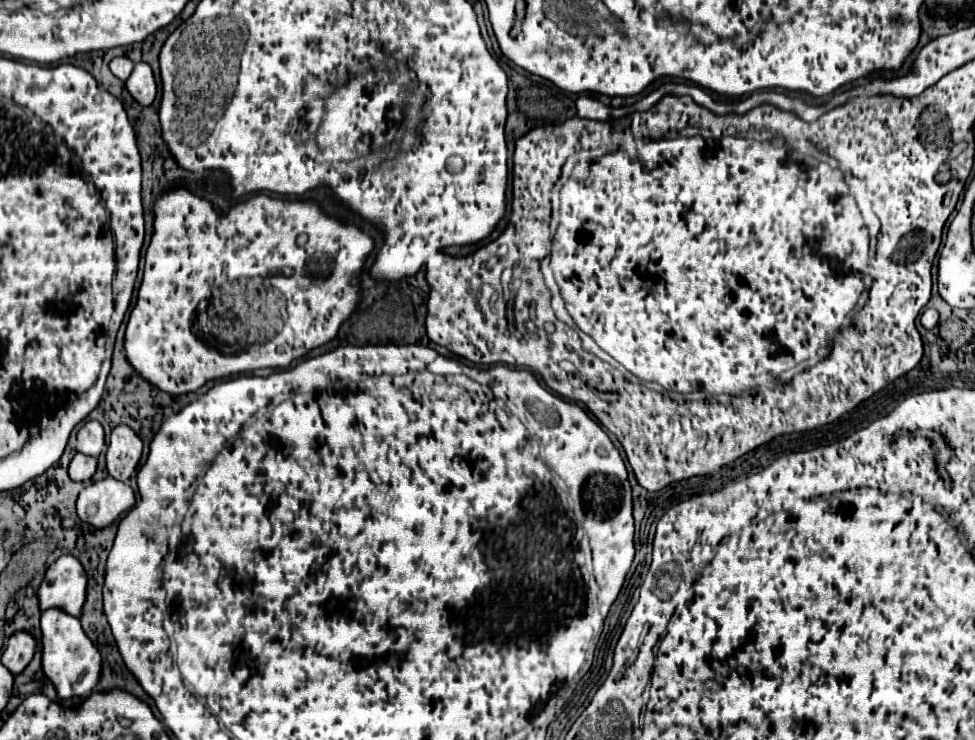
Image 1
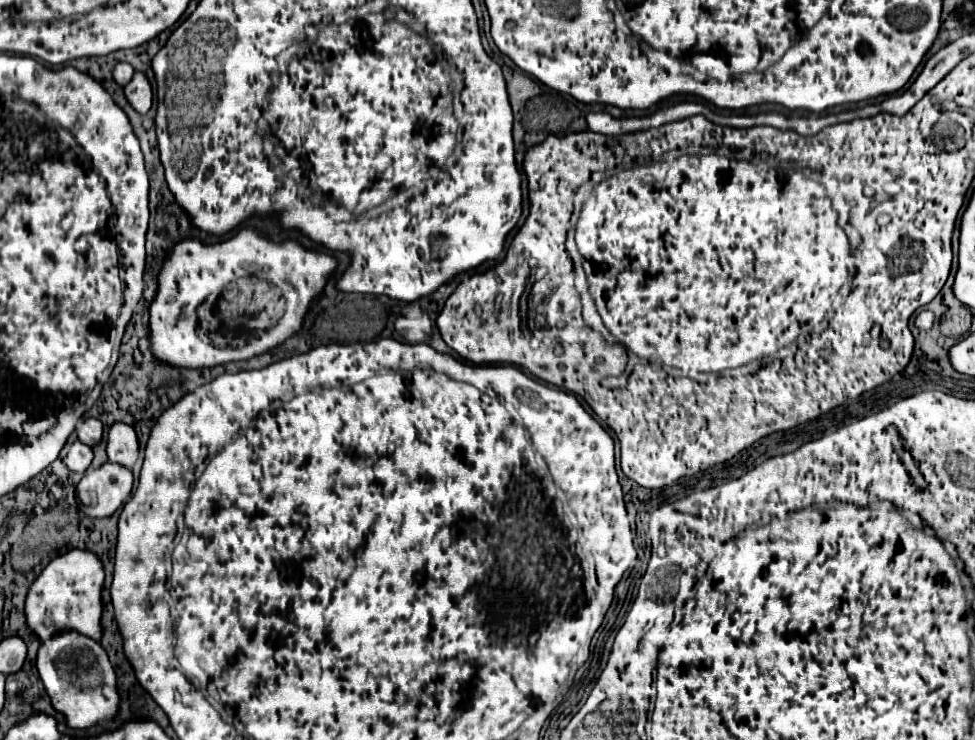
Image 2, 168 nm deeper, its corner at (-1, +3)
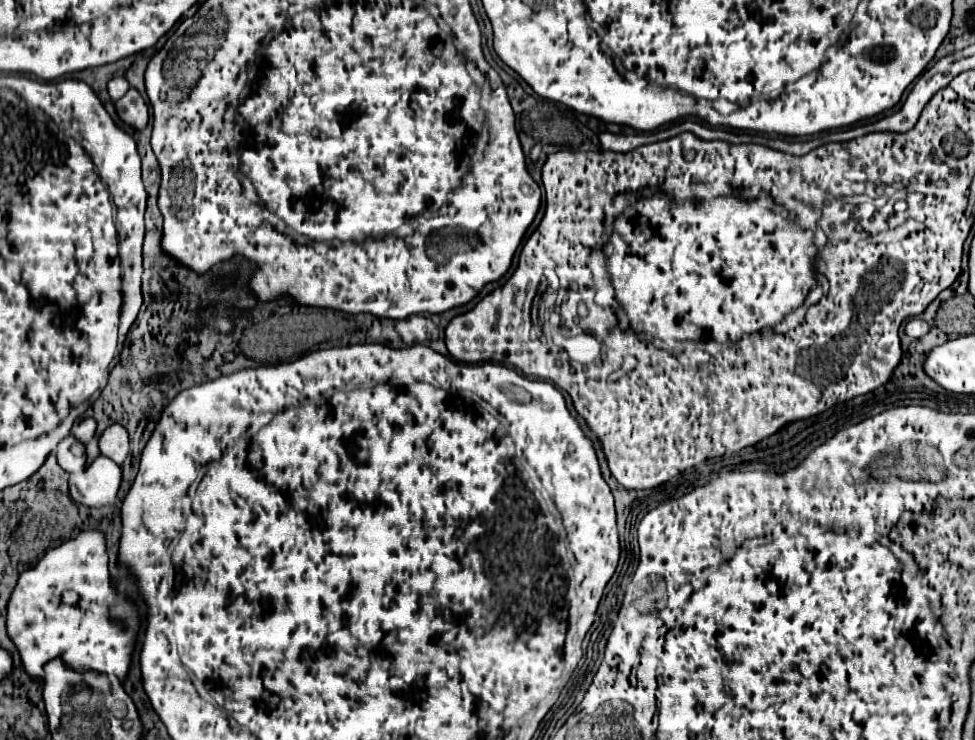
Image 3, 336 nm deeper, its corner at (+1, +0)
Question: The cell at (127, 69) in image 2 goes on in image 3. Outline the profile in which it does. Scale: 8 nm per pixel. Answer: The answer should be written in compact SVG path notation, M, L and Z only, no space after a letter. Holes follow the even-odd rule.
M113 77L113 79L109 81L107 89L109 89L111 101L117 101L117 99L121 99L121 97L129 91L129 83L127 83L127 79L123 79L123 77Z

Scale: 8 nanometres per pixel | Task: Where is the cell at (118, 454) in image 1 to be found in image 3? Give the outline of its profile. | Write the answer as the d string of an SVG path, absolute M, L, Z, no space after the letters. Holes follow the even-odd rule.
M119 423L109 425L99 437L99 451L101 451L101 455L105 455L111 461L115 461L117 465L121 465L129 455L127 429Z

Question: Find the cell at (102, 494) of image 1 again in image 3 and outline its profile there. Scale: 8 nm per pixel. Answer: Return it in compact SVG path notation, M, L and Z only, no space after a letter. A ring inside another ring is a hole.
M99 455L89 467L69 475L69 495L87 507L103 507L113 503L121 485L121 467Z

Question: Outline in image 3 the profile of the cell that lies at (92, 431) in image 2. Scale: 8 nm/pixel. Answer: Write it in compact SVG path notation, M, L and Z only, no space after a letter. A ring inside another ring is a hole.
M85 417L81 419L75 427L73 427L73 435L81 441L81 443L87 443L95 433L95 419L93 417Z

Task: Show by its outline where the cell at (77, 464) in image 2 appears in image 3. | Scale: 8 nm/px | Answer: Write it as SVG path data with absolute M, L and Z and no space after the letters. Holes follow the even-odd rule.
M67 435L57 445L57 463L67 473L85 469L85 445L81 441L77 441L73 435Z

